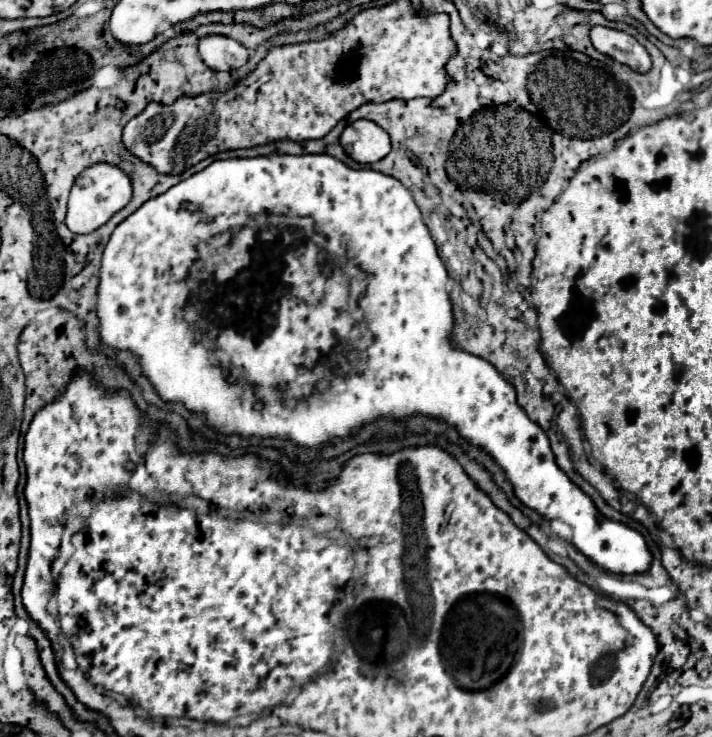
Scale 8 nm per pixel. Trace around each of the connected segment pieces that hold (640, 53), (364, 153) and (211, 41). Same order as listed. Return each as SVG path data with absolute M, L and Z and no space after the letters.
M596 25L590 29L590 39L600 53L610 55L618 63L624 63L638 73L648 73L652 67L648 51L632 35L624 31Z
M358 119L350 123L342 135L340 143L344 151L358 163L374 163L390 153L390 137L374 121Z
M206 35L198 43L202 61L214 71L238 69L248 61L248 49L226 35Z

